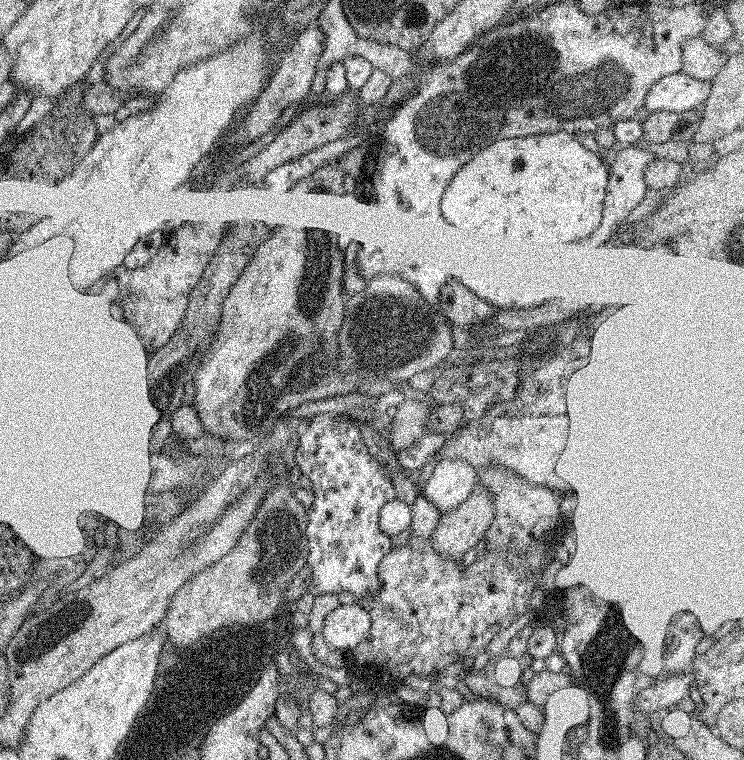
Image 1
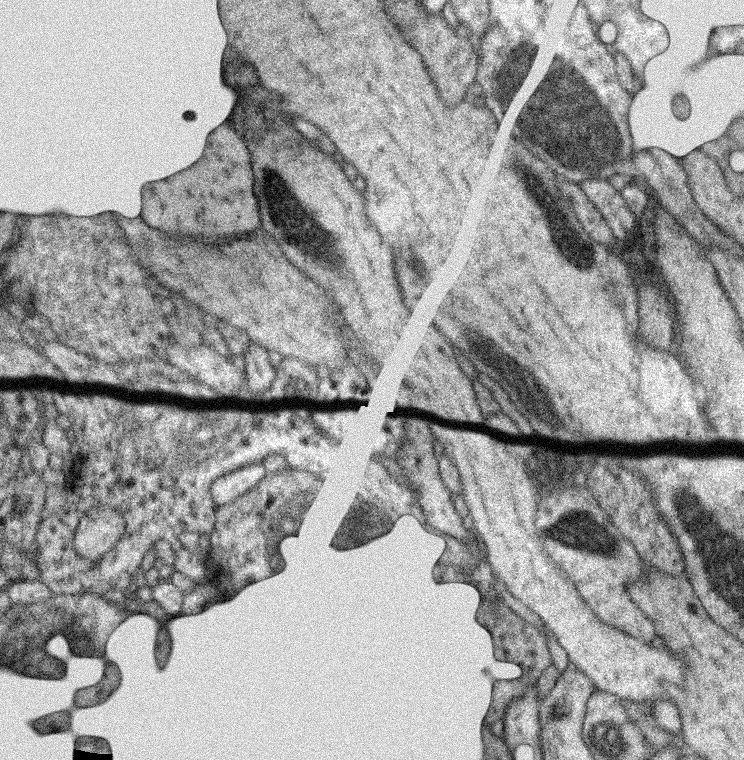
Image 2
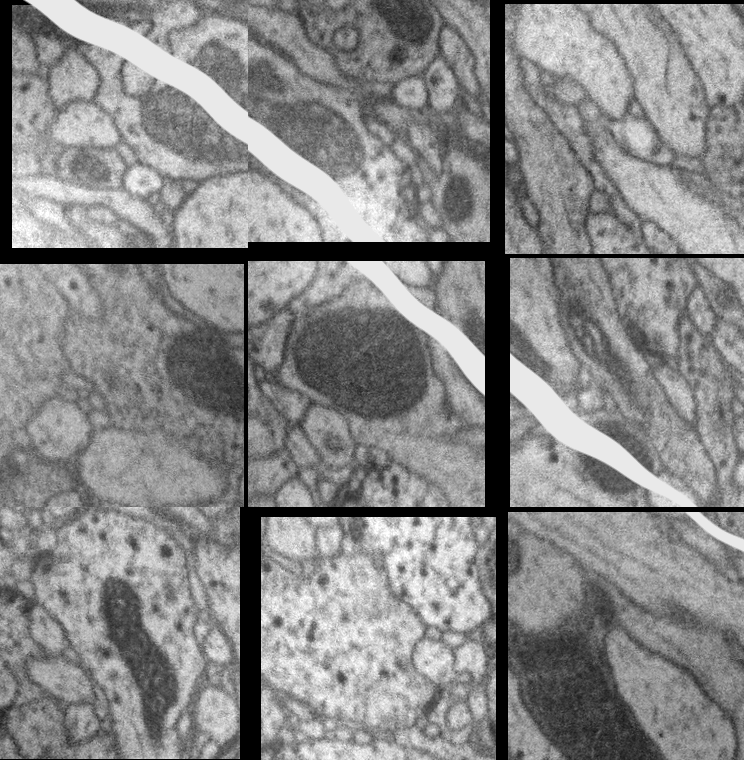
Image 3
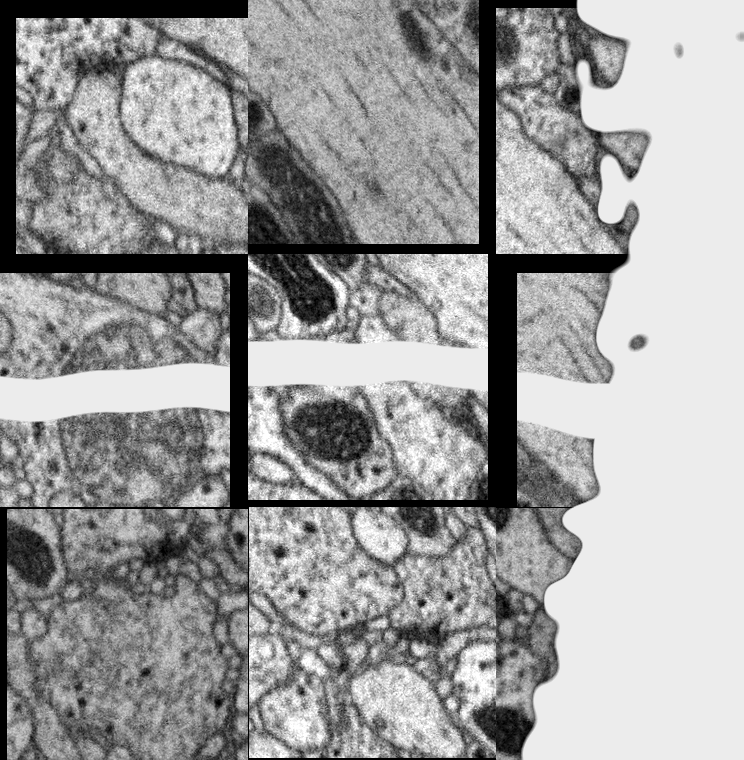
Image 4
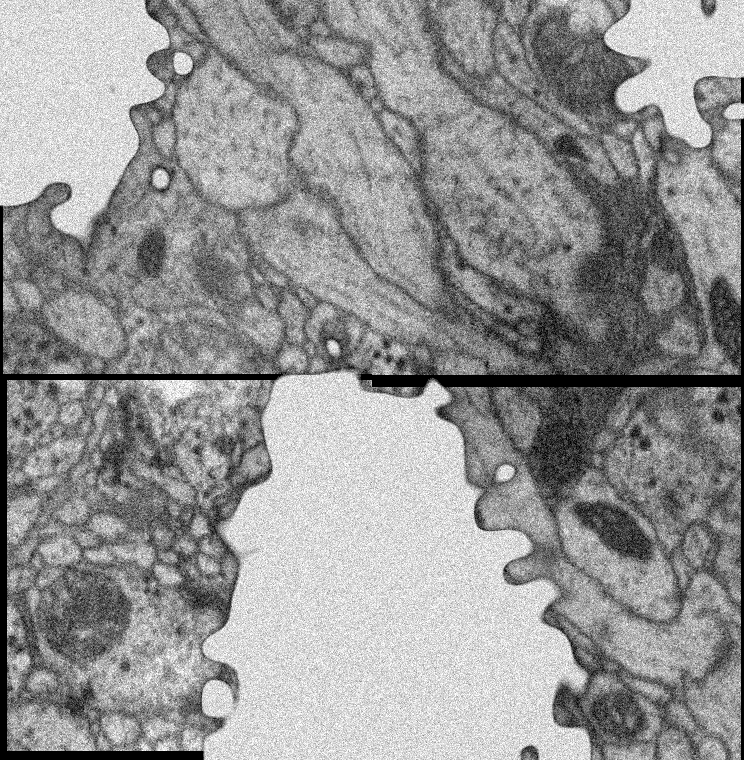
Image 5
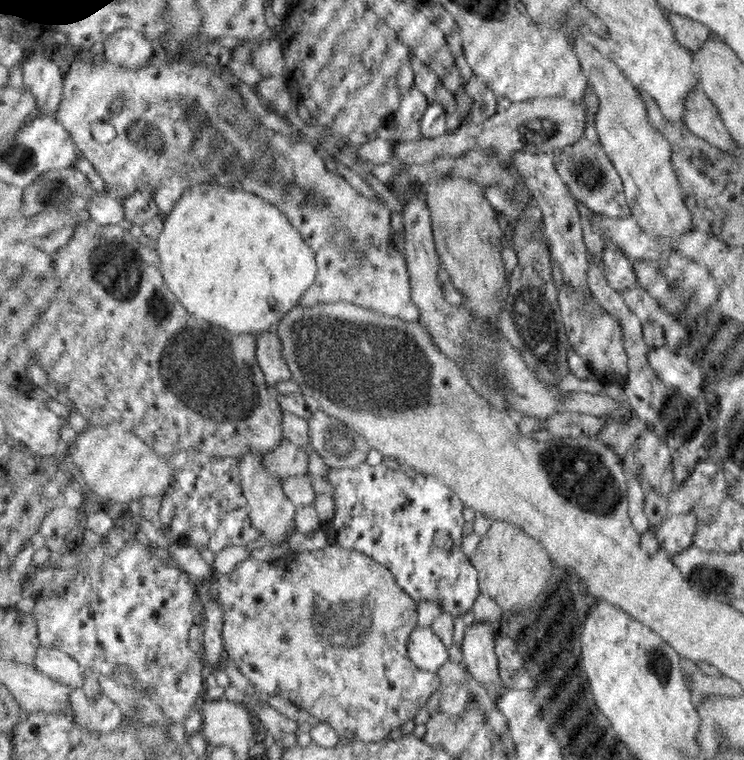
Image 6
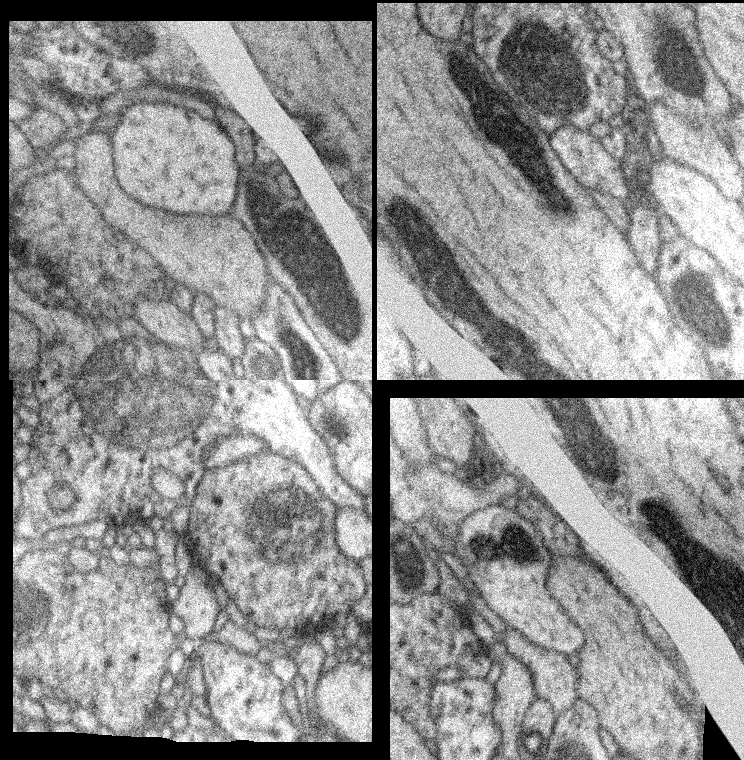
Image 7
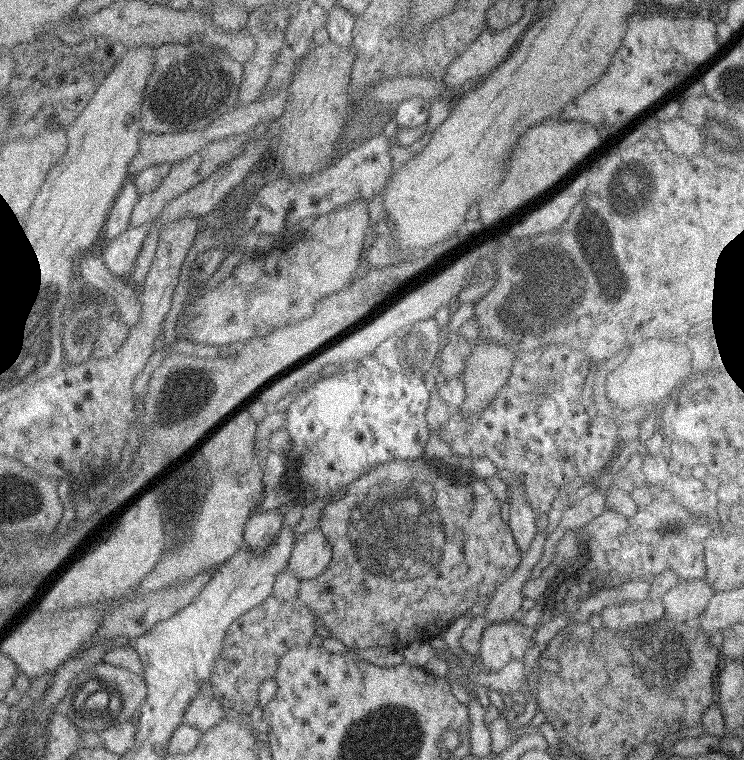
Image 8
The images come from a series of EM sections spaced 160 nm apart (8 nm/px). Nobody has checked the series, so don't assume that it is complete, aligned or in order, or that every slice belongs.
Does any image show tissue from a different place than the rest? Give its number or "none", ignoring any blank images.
none

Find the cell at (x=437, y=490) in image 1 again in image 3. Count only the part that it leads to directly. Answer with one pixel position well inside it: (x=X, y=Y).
(x=295, y=499)

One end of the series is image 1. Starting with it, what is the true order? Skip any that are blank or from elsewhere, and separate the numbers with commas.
1, 3, 6, 8, 5, 2, 7, 4

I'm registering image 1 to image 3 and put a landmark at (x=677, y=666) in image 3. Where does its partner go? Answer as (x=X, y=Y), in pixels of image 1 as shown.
(x=103, y=643)

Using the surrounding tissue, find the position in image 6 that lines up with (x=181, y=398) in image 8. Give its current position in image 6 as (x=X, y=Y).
(x=582, y=477)

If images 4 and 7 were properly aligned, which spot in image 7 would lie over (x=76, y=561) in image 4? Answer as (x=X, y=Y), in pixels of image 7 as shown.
(x=45, y=511)

